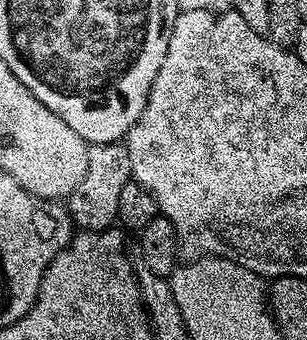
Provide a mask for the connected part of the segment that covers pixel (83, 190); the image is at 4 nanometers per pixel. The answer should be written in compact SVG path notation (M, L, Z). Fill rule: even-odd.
M101 140L97 144L88 144L86 154L86 174L82 174L82 182L74 186L74 190L66 197L68 217L81 232L107 232L117 223L118 201L122 189L133 183L132 167L130 166L130 150L127 143L118 140Z

